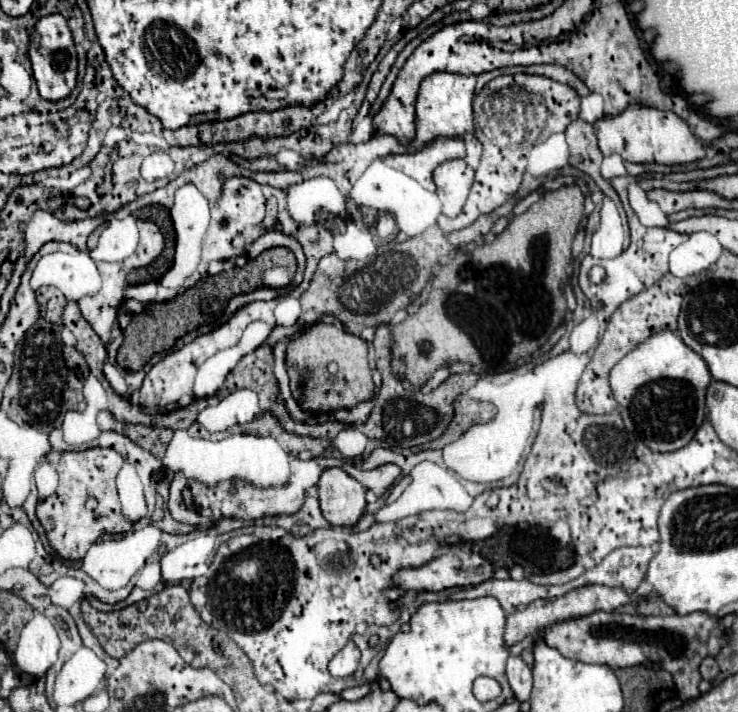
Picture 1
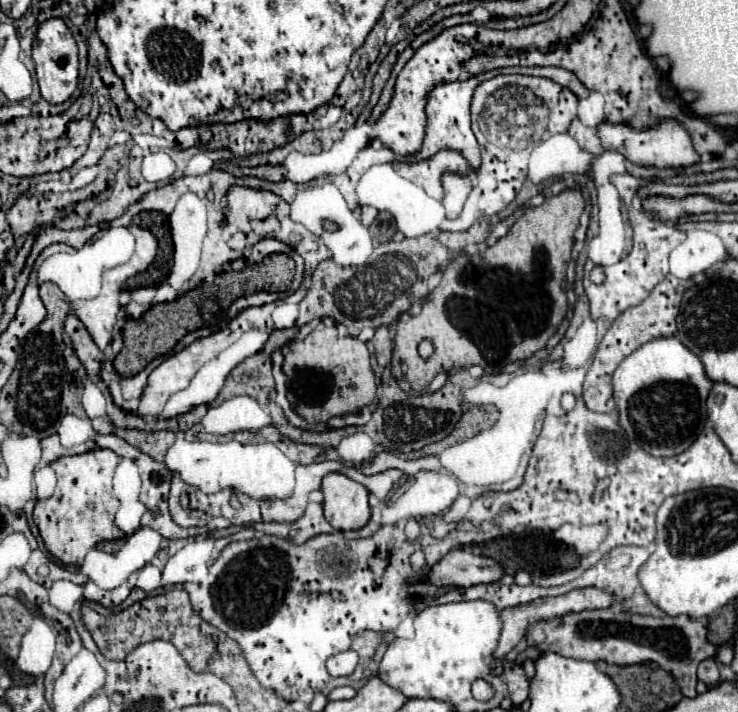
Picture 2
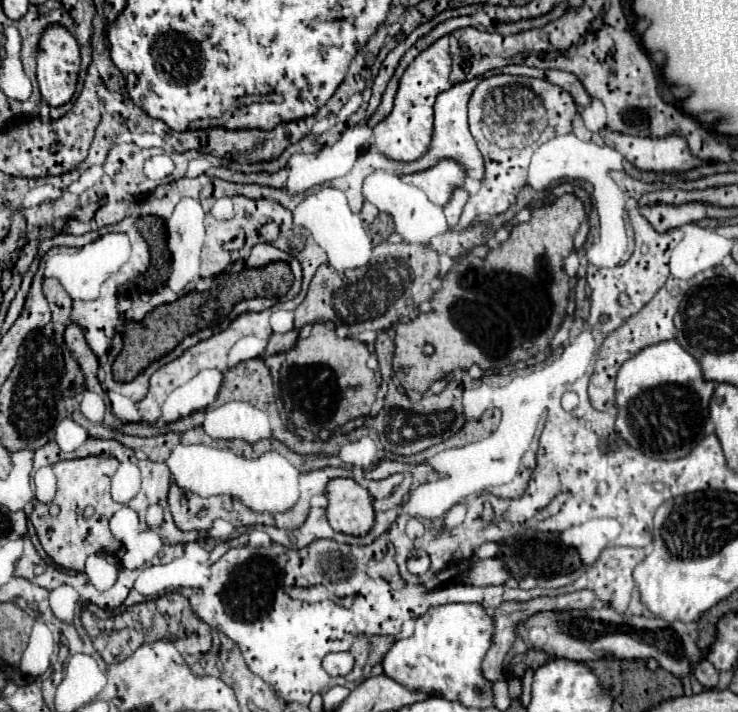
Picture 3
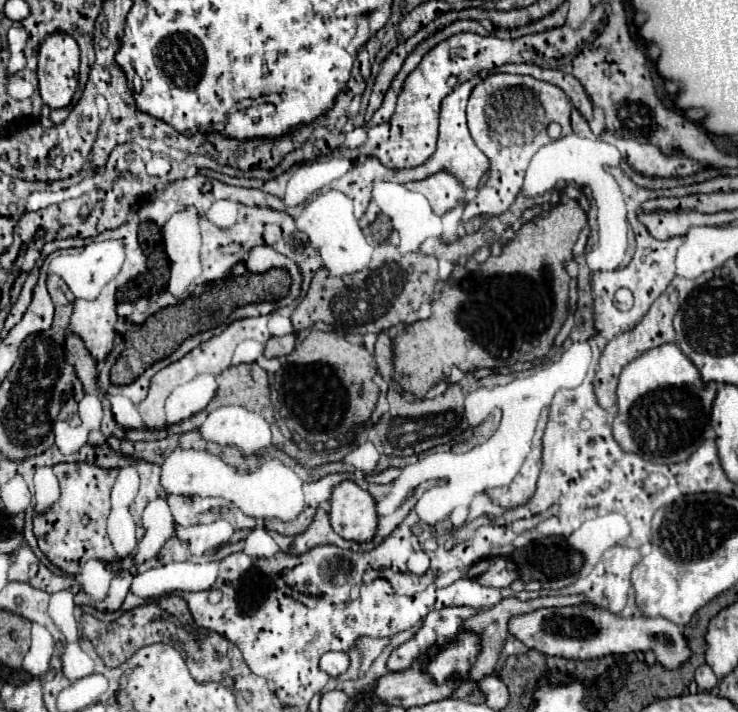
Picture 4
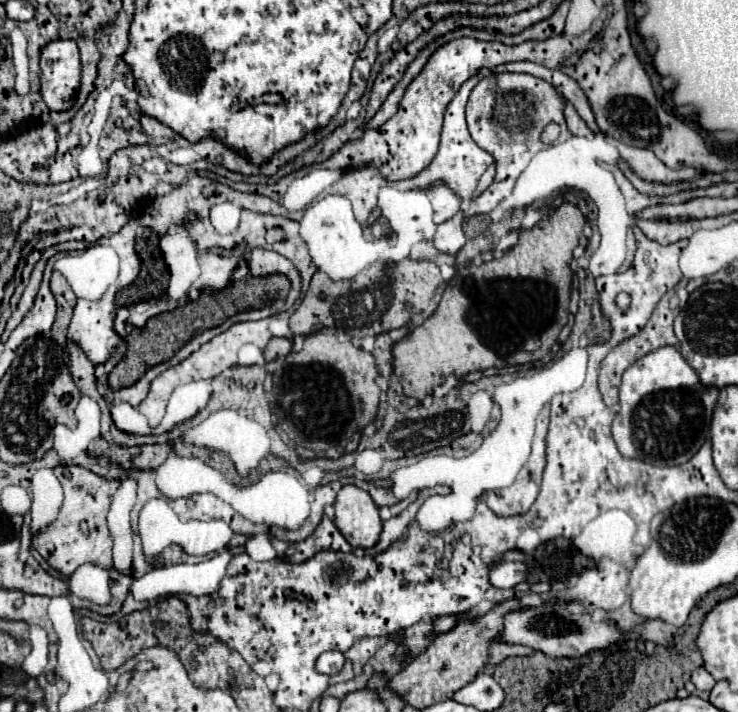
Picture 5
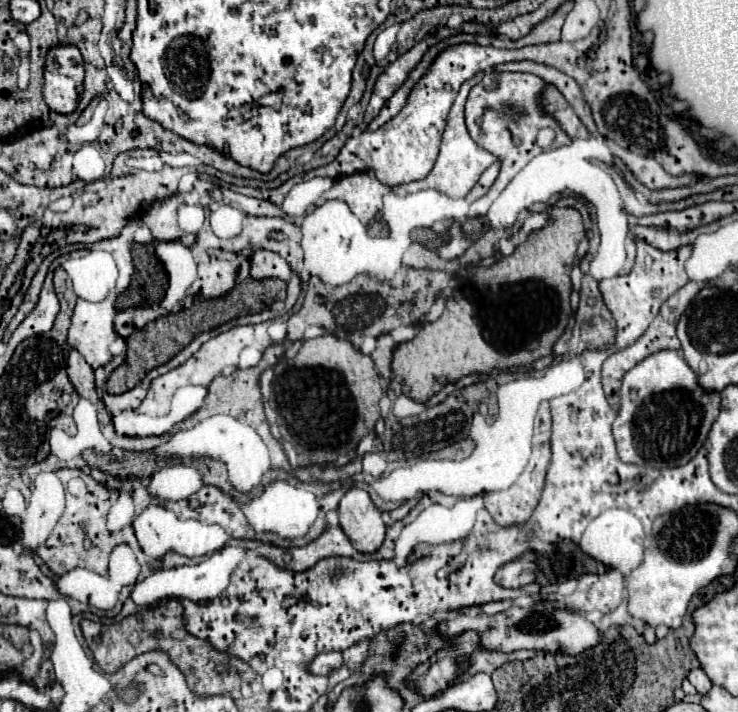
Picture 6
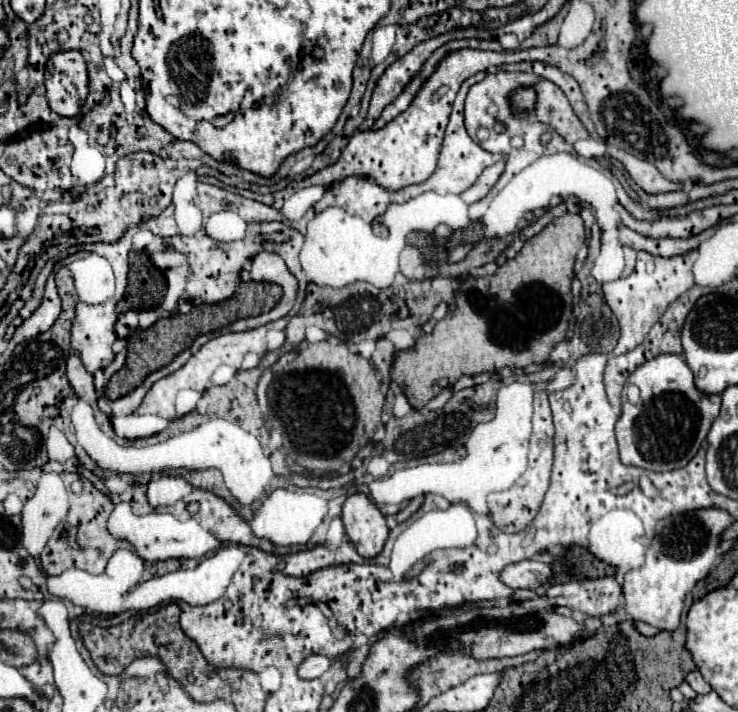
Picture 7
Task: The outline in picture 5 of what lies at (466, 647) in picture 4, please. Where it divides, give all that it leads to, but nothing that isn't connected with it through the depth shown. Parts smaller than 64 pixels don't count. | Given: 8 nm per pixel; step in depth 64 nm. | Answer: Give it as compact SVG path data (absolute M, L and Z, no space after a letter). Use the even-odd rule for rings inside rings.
M454 614L450 616L440 616L434 620L434 634L442 634L442 632L450 632L456 626L456 618Z

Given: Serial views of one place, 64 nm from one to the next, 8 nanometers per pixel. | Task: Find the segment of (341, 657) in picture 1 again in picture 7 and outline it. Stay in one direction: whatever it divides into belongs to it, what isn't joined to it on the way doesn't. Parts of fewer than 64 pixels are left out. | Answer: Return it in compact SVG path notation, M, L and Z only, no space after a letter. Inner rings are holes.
M312 654L308 658L304 658L298 666L298 676L304 678L304 680L314 680L314 678L320 678L334 662L326 656L318 656L318 654Z

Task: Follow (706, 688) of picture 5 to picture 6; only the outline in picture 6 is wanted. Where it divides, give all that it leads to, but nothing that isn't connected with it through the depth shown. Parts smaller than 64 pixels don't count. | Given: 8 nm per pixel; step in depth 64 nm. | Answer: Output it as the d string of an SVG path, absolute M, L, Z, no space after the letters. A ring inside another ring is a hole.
M702 668L692 670L692 672L688 674L688 680L690 680L690 684L698 690L698 694L706 694L706 692L712 688L712 682L710 682L710 678L704 674Z

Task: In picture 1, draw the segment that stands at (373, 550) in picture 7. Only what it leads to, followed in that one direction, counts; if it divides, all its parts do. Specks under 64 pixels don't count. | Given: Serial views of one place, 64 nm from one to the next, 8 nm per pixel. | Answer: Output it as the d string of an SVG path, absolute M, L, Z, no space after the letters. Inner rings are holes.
M328 468L318 482L320 508L332 526L354 526L366 512L366 488L342 468Z

